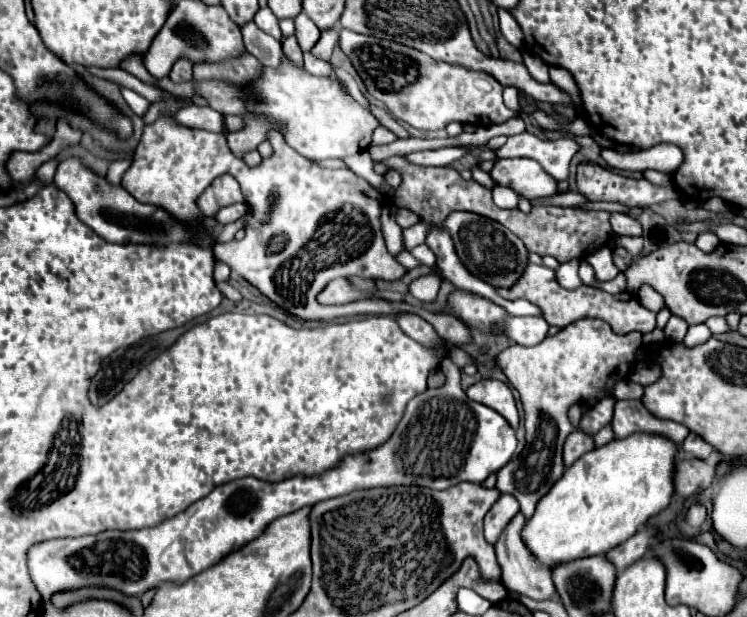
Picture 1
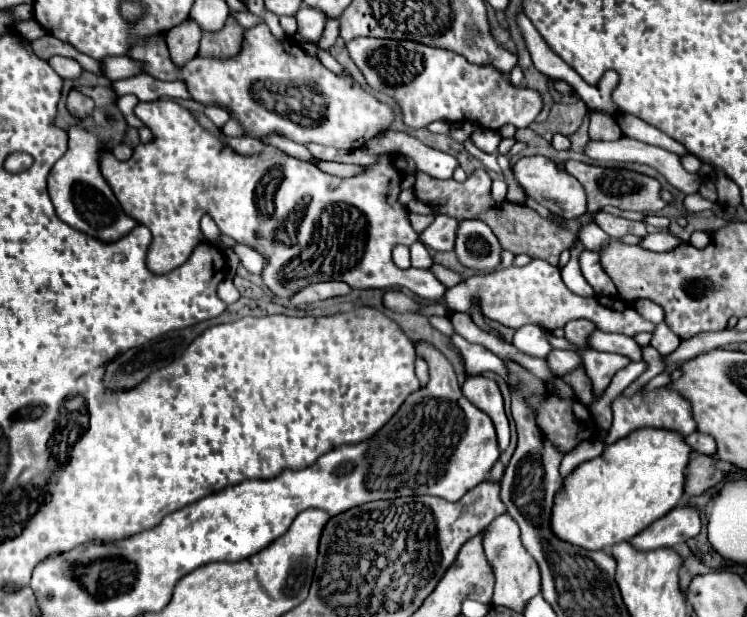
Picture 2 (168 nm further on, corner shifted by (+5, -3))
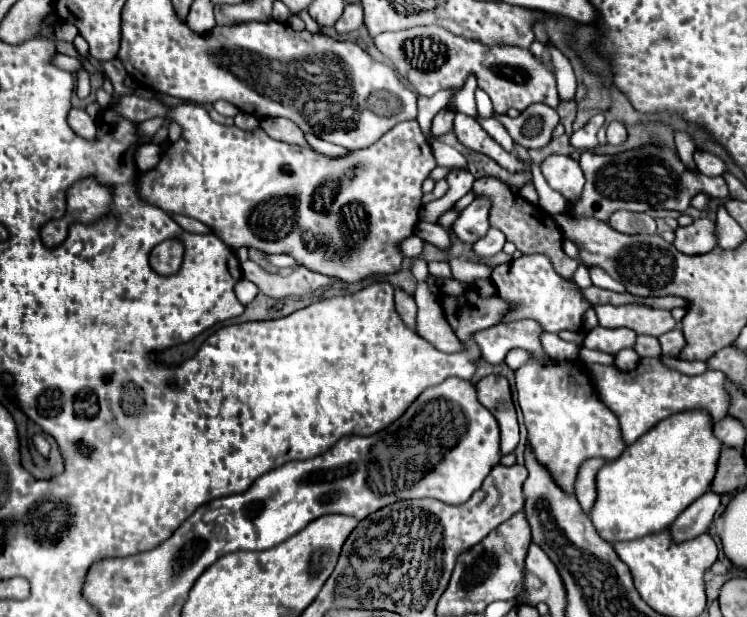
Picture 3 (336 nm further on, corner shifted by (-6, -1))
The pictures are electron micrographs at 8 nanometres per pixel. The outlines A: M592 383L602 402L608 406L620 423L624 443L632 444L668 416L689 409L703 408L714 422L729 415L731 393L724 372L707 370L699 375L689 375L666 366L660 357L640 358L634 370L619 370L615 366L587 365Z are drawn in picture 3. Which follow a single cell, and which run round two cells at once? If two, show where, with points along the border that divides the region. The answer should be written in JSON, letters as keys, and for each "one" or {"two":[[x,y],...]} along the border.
{"A":"one"}

